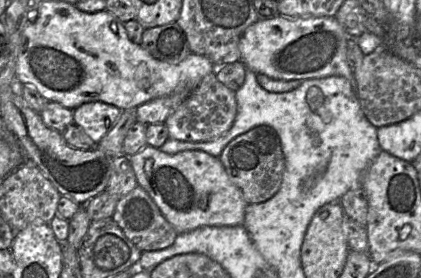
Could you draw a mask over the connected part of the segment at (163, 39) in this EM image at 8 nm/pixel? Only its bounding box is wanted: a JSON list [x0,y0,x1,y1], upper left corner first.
[141,22,191,64]

